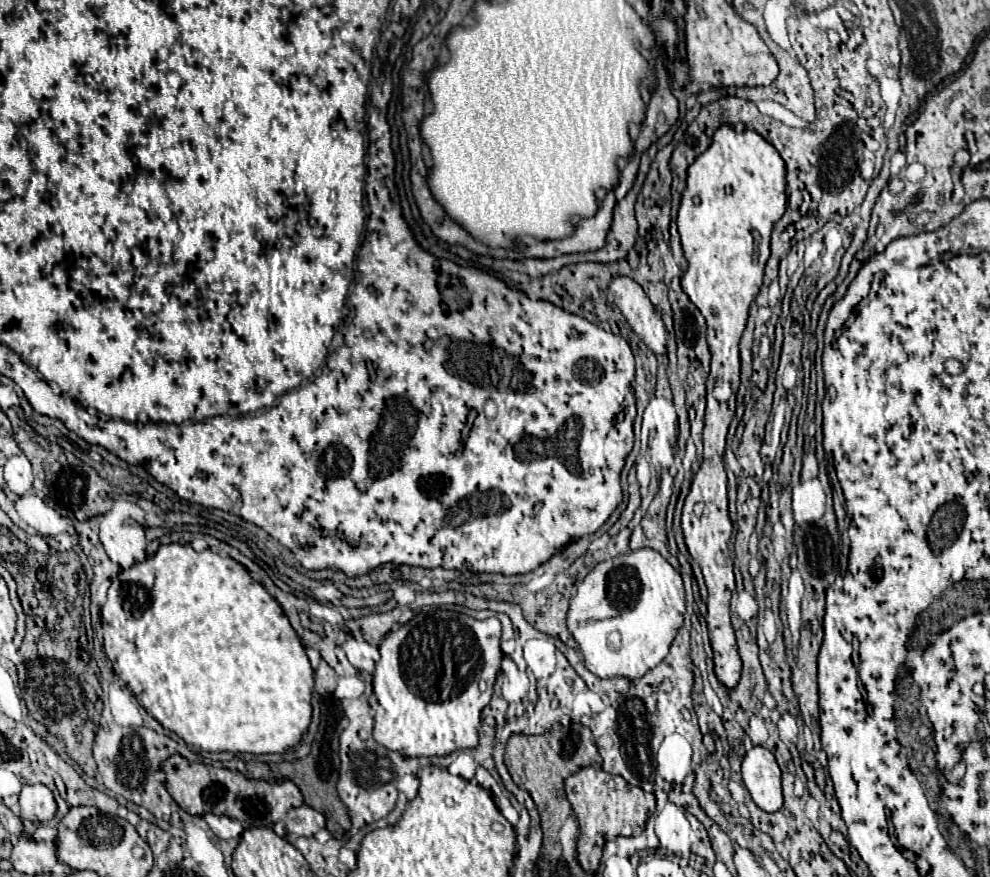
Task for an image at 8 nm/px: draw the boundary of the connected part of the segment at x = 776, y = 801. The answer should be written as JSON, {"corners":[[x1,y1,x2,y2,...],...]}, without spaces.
{"corners":[[759,745,749,749,743,757,741,773,743,783,757,807,761,807,767,813,775,813,781,809,781,771,769,749]]}

